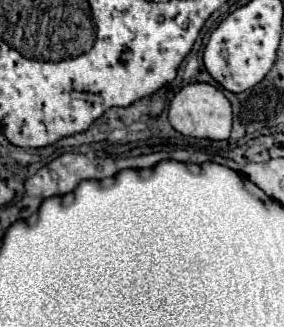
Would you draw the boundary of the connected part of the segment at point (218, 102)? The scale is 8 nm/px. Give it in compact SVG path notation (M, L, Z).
M188 84L184 86L168 106L168 120L172 128L184 136L228 140L232 130L232 110L228 98L210 84Z

